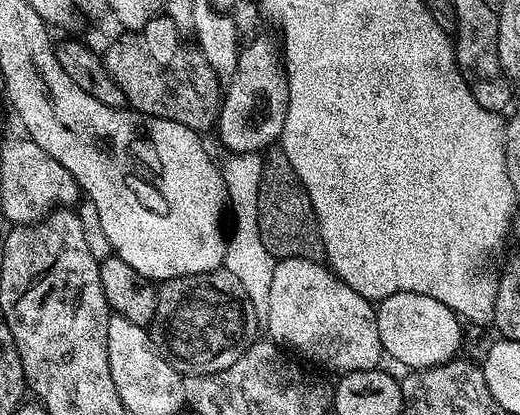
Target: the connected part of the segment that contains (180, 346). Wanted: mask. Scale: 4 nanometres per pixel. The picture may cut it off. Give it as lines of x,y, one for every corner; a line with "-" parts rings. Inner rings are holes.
226,268
180,278
167,278
164,282
158,283
155,295
157,296
155,318
149,327
151,343
170,362
171,367
184,376
212,374
221,372
221,368
229,368
233,360
240,358
256,342
258,334
255,333
261,330
260,319
249,296
245,296
245,288
241,288
237,276
233,276
233,272

